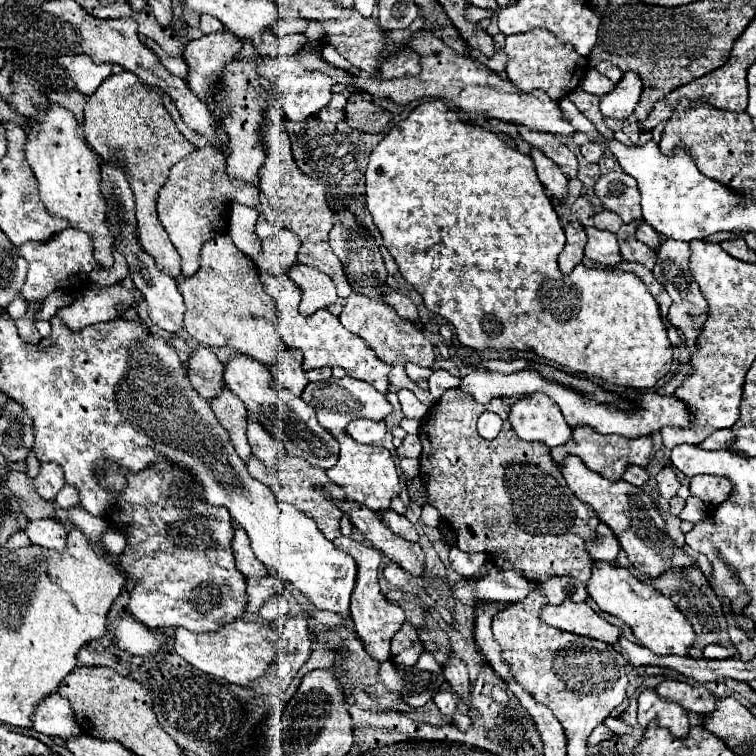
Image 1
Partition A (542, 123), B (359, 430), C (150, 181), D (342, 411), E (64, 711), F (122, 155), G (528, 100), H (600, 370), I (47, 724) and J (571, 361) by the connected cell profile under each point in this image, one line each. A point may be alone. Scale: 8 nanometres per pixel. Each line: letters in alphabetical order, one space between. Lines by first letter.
A G
B
C F
D
E I
H J

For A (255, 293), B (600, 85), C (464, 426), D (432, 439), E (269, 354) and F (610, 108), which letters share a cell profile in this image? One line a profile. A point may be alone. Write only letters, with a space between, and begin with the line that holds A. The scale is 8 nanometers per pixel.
A E
B
C D
F

